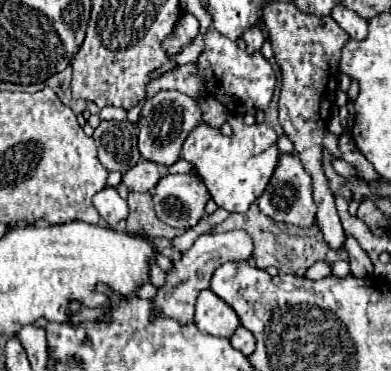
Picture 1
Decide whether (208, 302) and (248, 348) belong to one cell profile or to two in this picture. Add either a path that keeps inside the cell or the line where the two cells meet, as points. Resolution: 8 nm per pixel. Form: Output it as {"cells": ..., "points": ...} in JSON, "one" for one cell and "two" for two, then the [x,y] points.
{"cells":"two","points":[[230,340],[232,338],[232,335],[234,335],[234,333],[236,332],[236,329],[239,329],[241,326]]}

